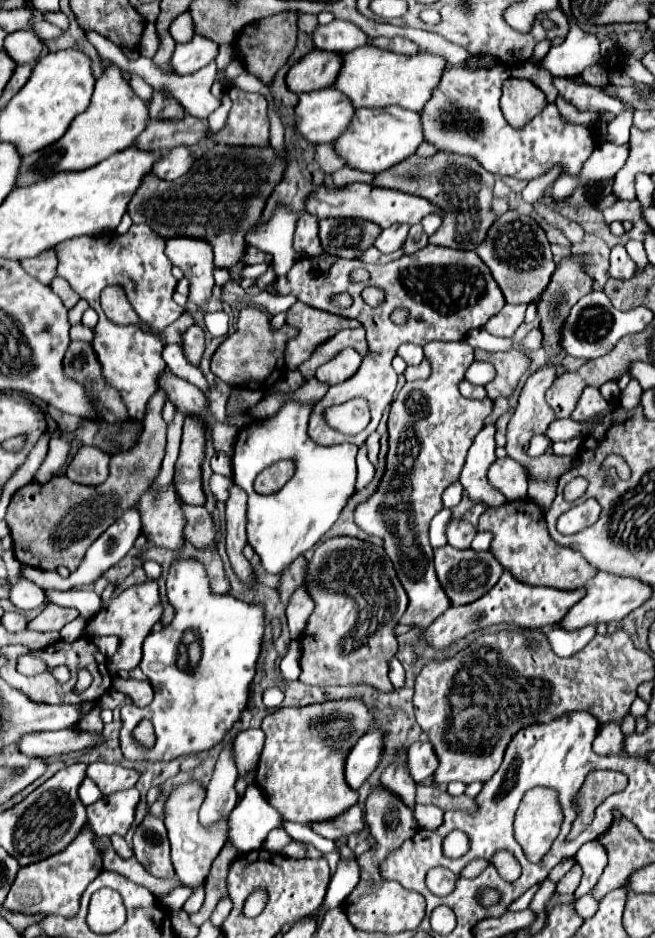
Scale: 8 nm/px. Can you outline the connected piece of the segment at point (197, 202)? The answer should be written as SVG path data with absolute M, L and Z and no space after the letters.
M212 144L206 154L194 160L192 168L186 176L174 180L174 184L166 184L150 174L144 180L144 186L134 194L128 204L128 214L136 224L148 224L162 238L196 238L212 244L214 264L216 268L236 268L240 266L240 258L246 248L246 234L260 222L266 200L270 198L274 186L282 180L286 170L286 152L276 154L270 144L266 146L228 146L228 144Z

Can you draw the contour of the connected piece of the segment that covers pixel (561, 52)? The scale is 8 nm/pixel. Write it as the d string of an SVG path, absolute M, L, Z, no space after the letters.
M568 14L570 30L564 38L564 42L558 48L550 48L550 52L544 56L544 68L562 78L574 78L584 72L584 68L598 64L600 54L600 42L594 34L584 32Z

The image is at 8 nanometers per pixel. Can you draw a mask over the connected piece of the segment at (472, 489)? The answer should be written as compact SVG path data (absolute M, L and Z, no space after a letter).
M486 424L478 436L474 438L474 444L468 450L468 460L464 464L460 482L466 490L466 494L474 500L474 502L484 502L488 506L498 506L504 504L506 498L490 488L490 484L486 484L486 472L490 468L490 464L496 460L496 424Z

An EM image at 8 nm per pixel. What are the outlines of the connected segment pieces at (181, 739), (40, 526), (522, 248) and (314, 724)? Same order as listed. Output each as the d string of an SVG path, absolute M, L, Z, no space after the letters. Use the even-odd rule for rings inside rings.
M178 560L172 564L168 582L168 600L176 608L174 620L162 628L152 632L144 642L146 656L140 662L142 672L150 678L150 684L154 688L154 700L145 708L126 704L120 710L122 720L122 732L119 734L120 746L126 758L130 760L172 760L182 754L202 752L218 744L224 734L238 722L240 712L244 710L248 702L248 690L256 674L256 662L260 656L260 640L264 632L264 608L246 604L242 600L236 600L232 596L220 596L212 594L208 588L206 572L202 572L202 566L196 564L196 560ZM186 640L194 640L200 648L200 658L196 664L192 664L188 656ZM140 720L150 720L154 726L156 742L152 748L144 748L134 738L134 728L140 724Z
M162 390L150 398L140 442L134 450L112 456L110 476L106 482L94 488L82 486L80 490L30 490L30 484L16 490L6 512L6 522L12 532L18 562L42 570L66 566L70 572L74 572L80 566L88 546L128 508L138 504L138 492L142 492L142 488L146 488L146 480L160 470L164 458L166 422L160 414L164 400L166 394Z
M508 210L490 226L486 238L476 246L476 254L492 270L492 276L502 288L508 304L534 302L544 292L552 272L556 270L546 232L538 226L536 220L518 214L516 210Z
M338 700L304 708L278 708L270 712L262 720L262 732L266 734L266 742L256 772L258 788L270 794L270 804L290 822L310 826L314 822L334 820L358 802L358 794L352 788L346 788L346 782L342 780L342 760L346 758L346 752L354 746L354 740L366 734L370 726L372 716L360 700Z

